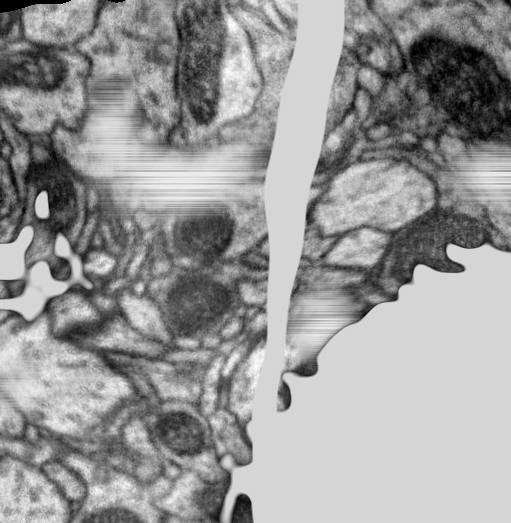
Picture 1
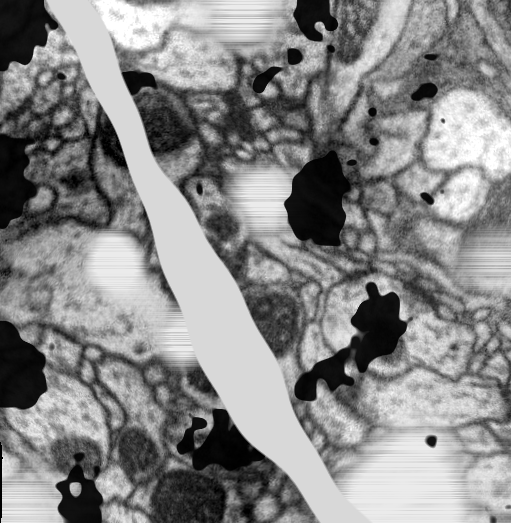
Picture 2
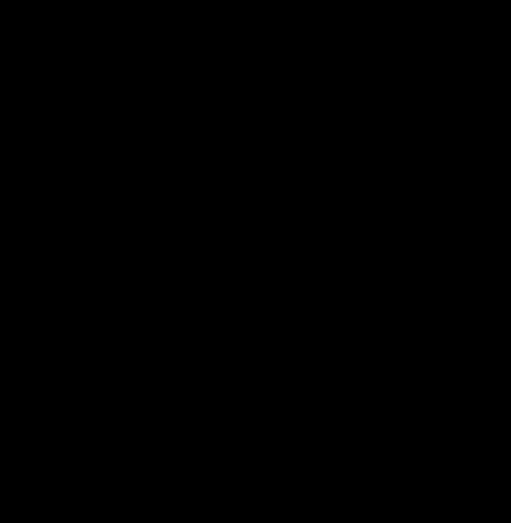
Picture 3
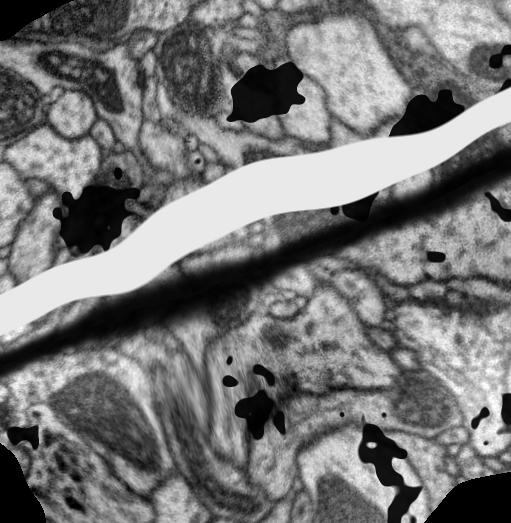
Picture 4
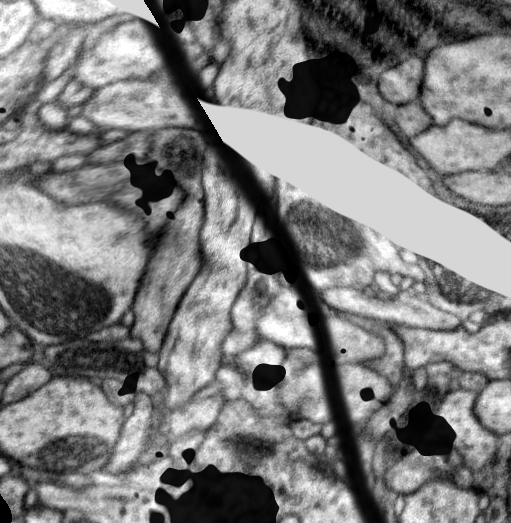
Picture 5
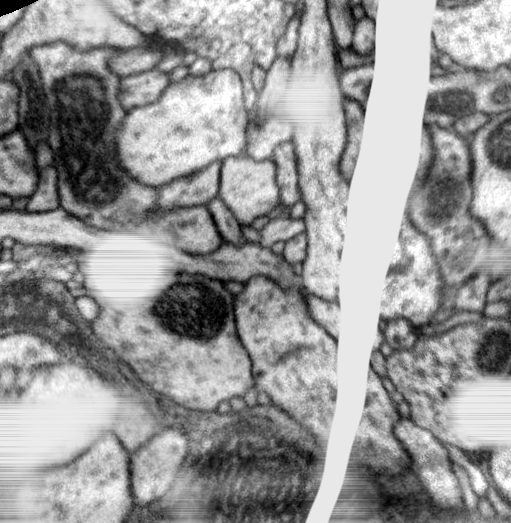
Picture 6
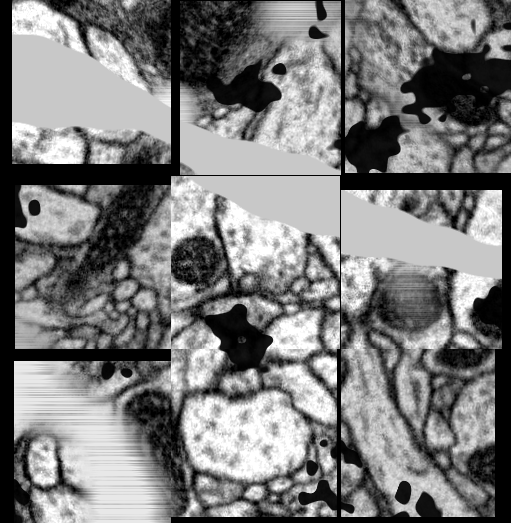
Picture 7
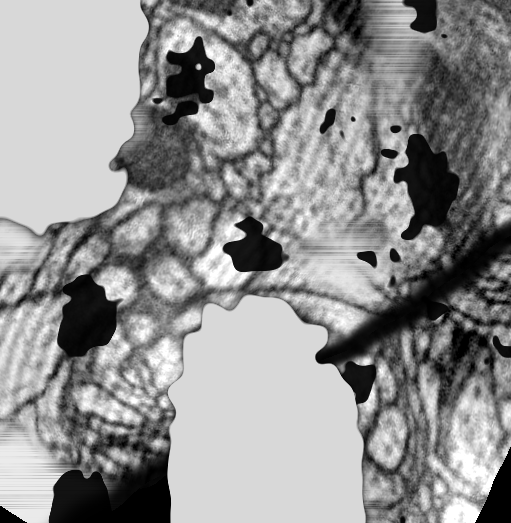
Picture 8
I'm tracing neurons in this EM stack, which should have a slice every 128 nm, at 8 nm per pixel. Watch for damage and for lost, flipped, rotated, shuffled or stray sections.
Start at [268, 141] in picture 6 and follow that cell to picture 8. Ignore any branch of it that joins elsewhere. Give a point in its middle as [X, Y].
[166, 275]

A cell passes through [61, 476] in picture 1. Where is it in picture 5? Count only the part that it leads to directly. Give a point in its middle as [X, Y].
[132, 439]

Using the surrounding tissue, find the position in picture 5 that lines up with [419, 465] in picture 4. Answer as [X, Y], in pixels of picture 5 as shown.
[70, 188]

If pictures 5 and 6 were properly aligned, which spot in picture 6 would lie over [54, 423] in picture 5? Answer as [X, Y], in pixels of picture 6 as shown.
[487, 16]

